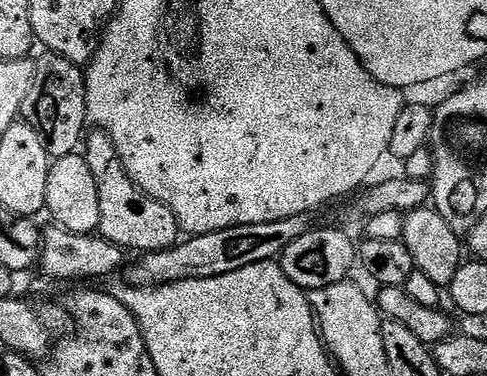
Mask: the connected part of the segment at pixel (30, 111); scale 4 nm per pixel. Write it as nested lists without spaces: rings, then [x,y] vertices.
[[[46,55],[42,62],[39,60],[34,66],[34,82],[32,91],[28,91],[24,117],[42,134],[51,158],[69,158],[77,150],[74,148],[83,144],[84,134],[88,129],[86,78],[83,70],[57,55]]]

